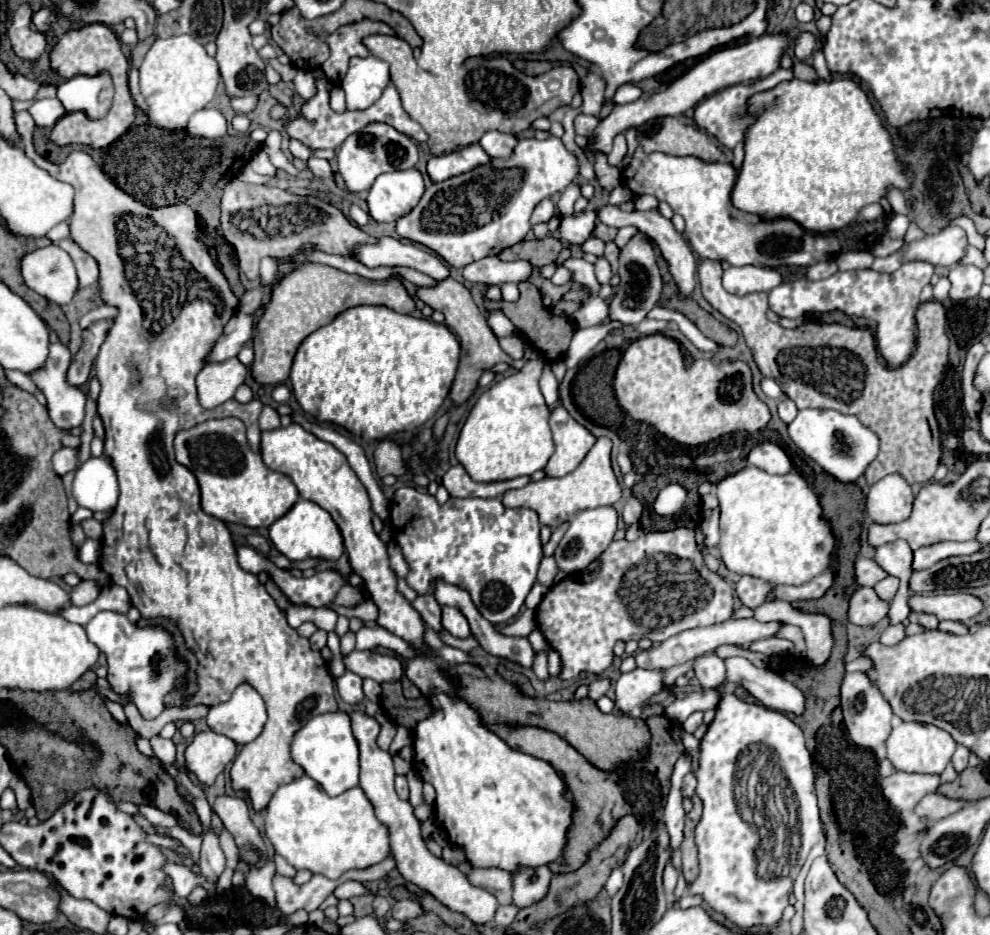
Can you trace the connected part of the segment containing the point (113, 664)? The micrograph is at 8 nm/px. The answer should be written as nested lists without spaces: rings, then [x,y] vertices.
[[[100,612],[86,624],[88,640],[106,654],[108,684],[118,694],[128,694],[144,718],[156,718],[164,710],[164,696],[188,684],[188,662],[178,656],[172,634],[162,626],[136,626],[126,614]]]

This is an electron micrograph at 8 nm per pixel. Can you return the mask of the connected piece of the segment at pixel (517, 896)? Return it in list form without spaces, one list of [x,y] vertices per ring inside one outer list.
[[[548,866],[526,868],[522,872],[514,872],[514,904],[518,908],[528,908],[546,898],[548,886],[552,880],[552,872]]]

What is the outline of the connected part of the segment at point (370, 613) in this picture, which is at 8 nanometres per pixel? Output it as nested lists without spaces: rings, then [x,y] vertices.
[[[368,600],[368,602],[362,602],[354,608],[344,608],[344,606],[338,606],[336,602],[330,602],[326,608],[338,612],[340,616],[346,616],[346,618],[360,618],[360,620],[374,620],[378,616],[376,612],[376,606]]]

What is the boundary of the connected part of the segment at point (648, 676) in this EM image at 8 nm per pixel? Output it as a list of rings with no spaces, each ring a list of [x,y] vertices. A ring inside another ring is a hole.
[[[636,668],[632,672],[620,674],[616,680],[616,712],[618,714],[630,714],[632,708],[644,706],[654,694],[658,694],[662,688],[662,672],[648,672],[642,668]]]

